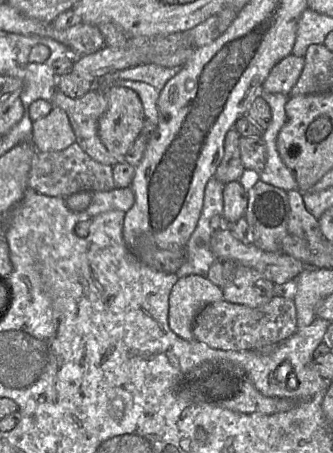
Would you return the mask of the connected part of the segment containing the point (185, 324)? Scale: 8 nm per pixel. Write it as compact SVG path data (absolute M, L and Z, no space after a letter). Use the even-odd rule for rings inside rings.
M206 276L179 277L169 295L170 329L184 340L194 339L192 328L198 313L207 305L223 299L222 290Z

